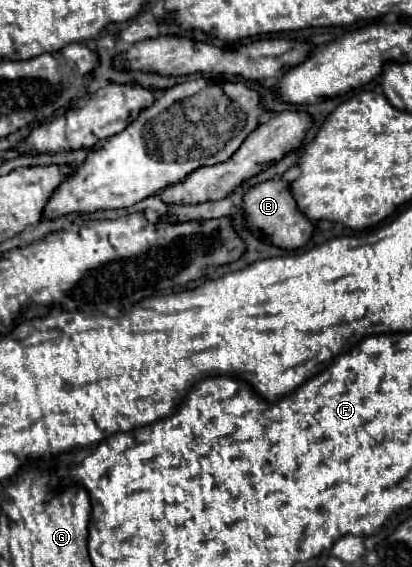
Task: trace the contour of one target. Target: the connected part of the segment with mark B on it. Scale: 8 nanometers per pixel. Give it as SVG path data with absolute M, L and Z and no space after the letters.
M278 178L278 180L266 180L266 182L256 184L244 194L244 202L246 202L246 214L248 214L250 228L262 230L268 236L268 240L272 240L274 246L296 250L296 248L302 248L310 240L314 224L310 218L298 212L296 200L290 192L290 184L286 180Z

